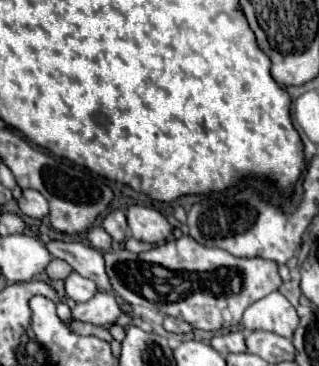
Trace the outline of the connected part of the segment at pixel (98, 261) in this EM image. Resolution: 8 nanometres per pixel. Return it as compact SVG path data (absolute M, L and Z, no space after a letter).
M52 240L50 244L46 244L46 248L50 250L50 254L54 258L66 260L74 272L96 282L98 290L106 290L106 292L114 290L110 284L110 278L106 274L104 254L100 250L86 246L86 244L78 244L78 242L68 244L68 242L60 242L60 240Z

